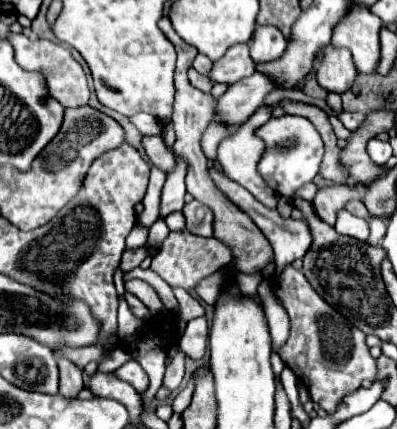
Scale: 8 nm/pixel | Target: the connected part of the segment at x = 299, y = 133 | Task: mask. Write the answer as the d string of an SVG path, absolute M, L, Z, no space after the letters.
M292 114L270 118L264 126L256 130L256 136L262 138L266 146L258 162L258 174L278 196L292 198L296 190L314 180L324 158L324 144L318 130L314 128L312 122L308 122L308 118Z

